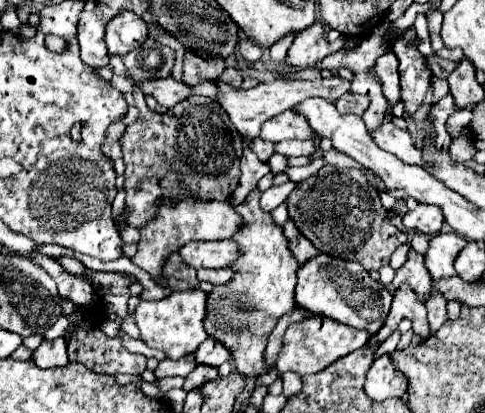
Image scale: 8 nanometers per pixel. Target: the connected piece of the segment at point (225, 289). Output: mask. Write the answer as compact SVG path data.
M253 189L243 203L231 203L231 197L227 199L229 207L239 211L239 215L243 217L243 225L235 231L233 241L239 245L239 259L233 263L233 279L225 285L217 285L207 299L207 319L205 319L205 327L207 333L219 341L223 341L223 345L227 345L227 349L233 355L233 363L235 369L243 375L263 375L269 371L269 367L263 363L263 351L267 347L267 339L271 335L271 331L275 329L275 323L279 321L281 315L285 315L287 311L291 311L295 307L295 279L297 279L297 259L289 249L289 239L283 235L283 227L279 227L271 213L263 211L259 205L261 199L261 191Z

